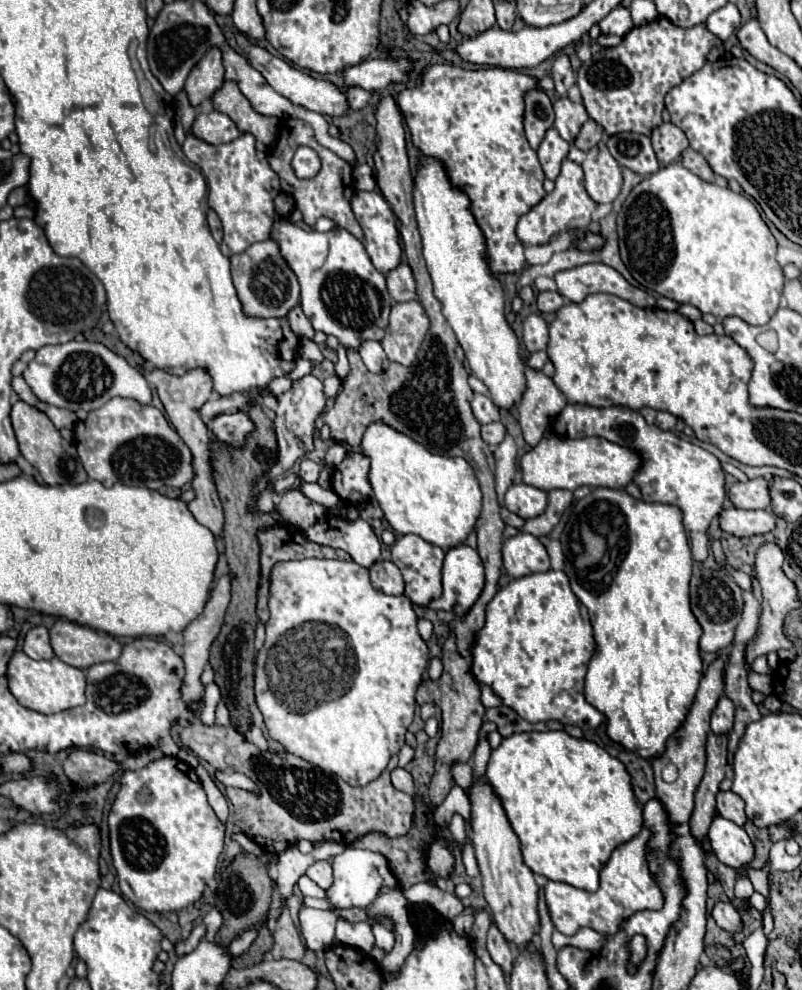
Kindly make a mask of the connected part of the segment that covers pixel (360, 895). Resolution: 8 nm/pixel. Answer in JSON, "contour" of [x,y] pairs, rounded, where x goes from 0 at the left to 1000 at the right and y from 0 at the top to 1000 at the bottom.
{"contour":[[[431,855],[426,863],[416,865],[414,877],[416,877],[416,893],[406,899],[406,903],[409,903],[409,909],[421,917],[439,917],[439,915],[459,917],[474,905],[476,897],[496,895],[496,889],[489,883],[481,865],[471,861]]]}

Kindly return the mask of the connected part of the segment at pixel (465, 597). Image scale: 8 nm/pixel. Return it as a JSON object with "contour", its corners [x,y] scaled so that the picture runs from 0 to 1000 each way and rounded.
{"contour":[[[574,549],[556,558],[551,574],[554,600],[536,610],[541,616],[566,618],[576,624],[603,594],[603,572],[594,556]]]}

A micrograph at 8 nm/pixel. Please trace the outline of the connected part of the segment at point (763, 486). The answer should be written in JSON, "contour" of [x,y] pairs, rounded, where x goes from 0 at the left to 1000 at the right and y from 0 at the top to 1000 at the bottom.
{"contour":[[[940,483],[933,487],[918,487],[908,495],[908,503],[918,513],[945,515],[960,511],[960,487],[955,483]]]}

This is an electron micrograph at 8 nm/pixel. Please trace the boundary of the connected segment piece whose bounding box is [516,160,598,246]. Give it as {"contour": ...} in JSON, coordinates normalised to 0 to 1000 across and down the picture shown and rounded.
{"contour":[[[703,162],[701,174],[693,180],[693,190],[686,196],[681,196],[673,206],[668,206],[658,216],[653,216],[648,220],[643,236],[653,248],[683,246],[688,242],[688,238],[693,238],[698,234],[723,234],[723,232],[728,232],[728,228],[738,226],[738,214],[743,212],[743,208],[746,206],[733,198],[733,194],[728,190],[726,168],[713,162]]]}

